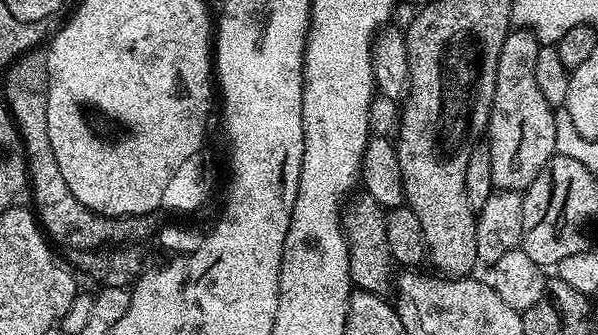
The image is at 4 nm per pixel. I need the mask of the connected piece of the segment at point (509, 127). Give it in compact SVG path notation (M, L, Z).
M512 28L501 43L501 59L497 59L497 87L493 91L491 118L486 140L493 159L493 183L496 190L508 189L523 193L541 175L541 167L556 156L555 109L545 103L537 87L537 51L541 42L530 29Z

